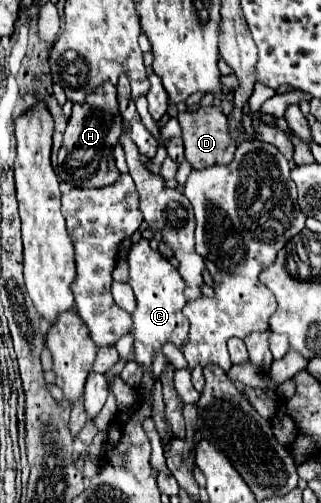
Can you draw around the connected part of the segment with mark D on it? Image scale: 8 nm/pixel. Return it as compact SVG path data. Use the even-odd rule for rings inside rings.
M205 106L199 108L197 112L179 112L179 124L183 130L183 142L185 142L185 158L195 170L203 170L207 166L217 166L217 164L227 164L233 160L237 142L227 136L227 116L217 108L217 106Z

